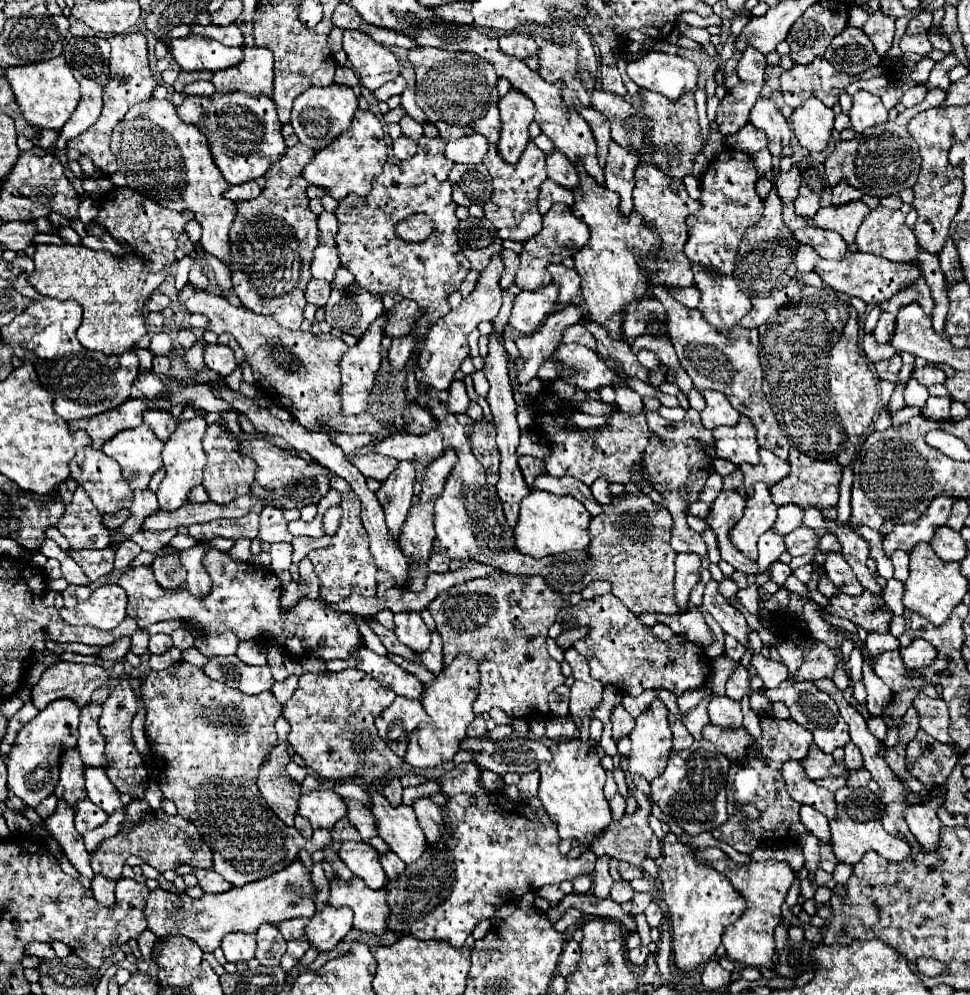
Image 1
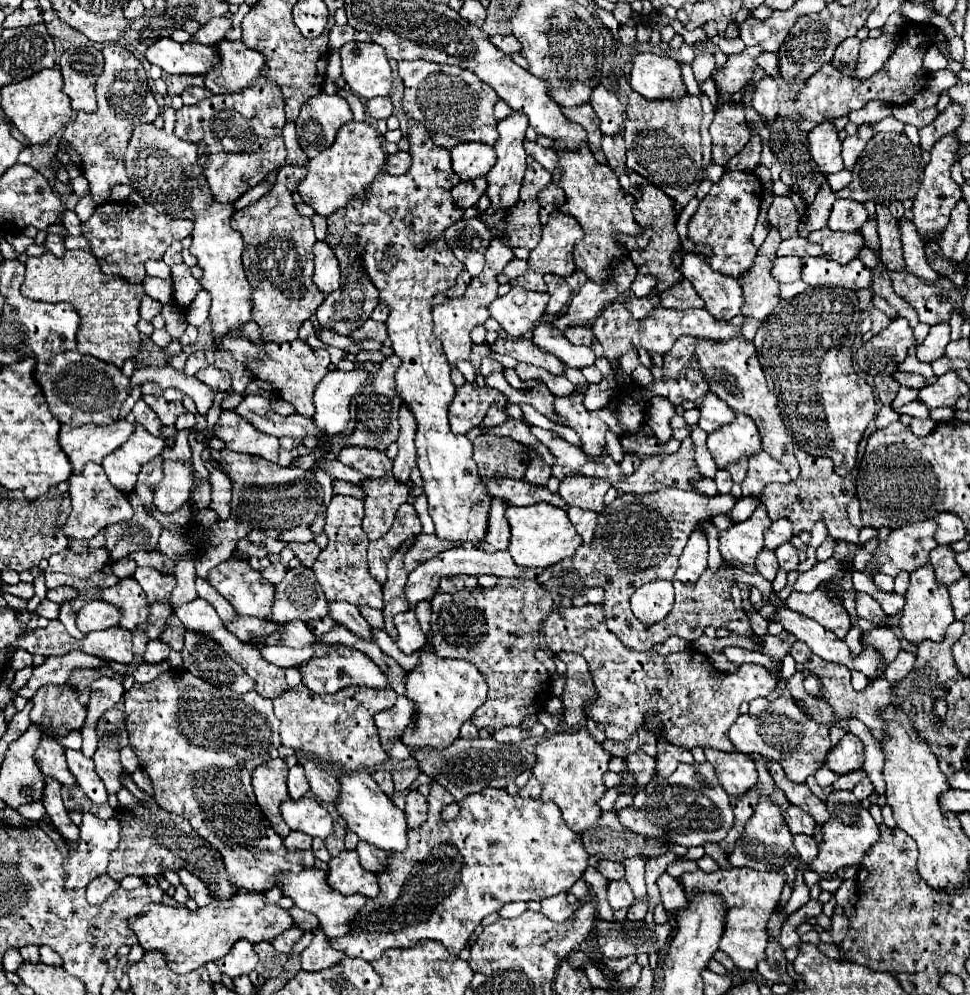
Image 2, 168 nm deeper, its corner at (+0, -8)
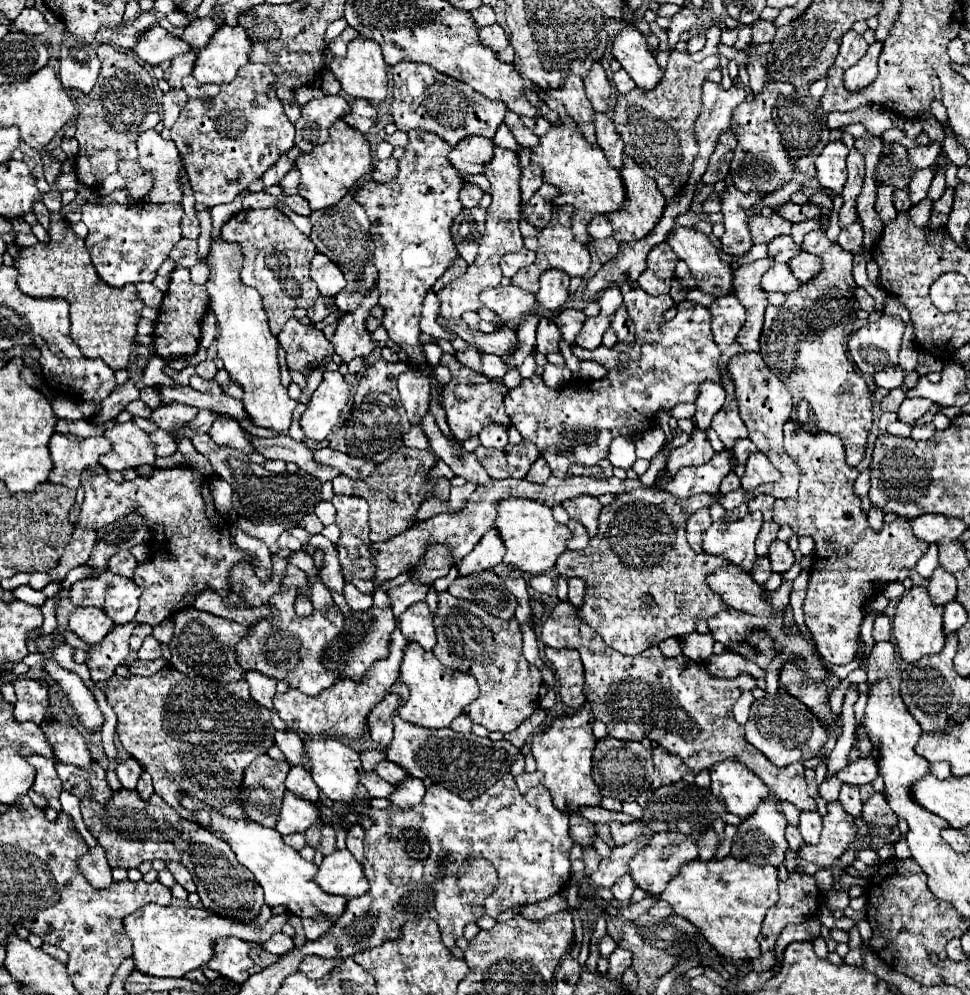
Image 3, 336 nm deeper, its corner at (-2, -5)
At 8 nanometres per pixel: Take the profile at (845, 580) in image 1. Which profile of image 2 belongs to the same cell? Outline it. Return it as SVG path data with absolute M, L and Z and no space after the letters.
M856 591L856 611L860 617L872 621L872 623L878 623L878 625L884 625L886 623L886 613L882 611L882 607L878 605L876 599L872 599L868 593L862 593L862 591Z

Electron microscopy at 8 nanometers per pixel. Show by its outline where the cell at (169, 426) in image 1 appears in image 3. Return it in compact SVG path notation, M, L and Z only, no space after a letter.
M132 400L128 406L126 406L126 410L132 414L132 416L140 416L140 418L150 418L150 414L152 414L152 410L142 402L142 400Z

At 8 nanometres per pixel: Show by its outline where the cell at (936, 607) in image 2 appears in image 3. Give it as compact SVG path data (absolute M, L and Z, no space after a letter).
M912 586L898 602L892 618L892 630L896 638L898 654L904 662L916 662L922 656L938 654L944 648L944 634L942 634L942 612L944 608L938 608L932 604L928 590L922 586Z

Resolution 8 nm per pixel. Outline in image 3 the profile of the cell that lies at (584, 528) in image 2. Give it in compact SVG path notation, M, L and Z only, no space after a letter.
M570 520L566 526L572 532L572 540L568 540L568 550L582 550L590 542L586 528L580 522L576 522L576 520Z

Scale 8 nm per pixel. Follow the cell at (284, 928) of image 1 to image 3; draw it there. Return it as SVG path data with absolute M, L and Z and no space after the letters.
M278 932L278 934L274 934L270 940L266 940L266 942L262 944L262 948L268 950L270 954L284 956L284 952L288 952L288 950L294 948L294 942L292 942L292 938L286 936L284 932Z

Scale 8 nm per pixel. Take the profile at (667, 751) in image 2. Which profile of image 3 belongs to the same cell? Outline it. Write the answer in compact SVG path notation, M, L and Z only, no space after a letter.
M654 748L652 760L654 763L654 772L650 778L652 790L658 790L660 786L666 784L674 784L676 780L694 782L694 772L690 768L684 768L678 756L672 756L662 748Z

